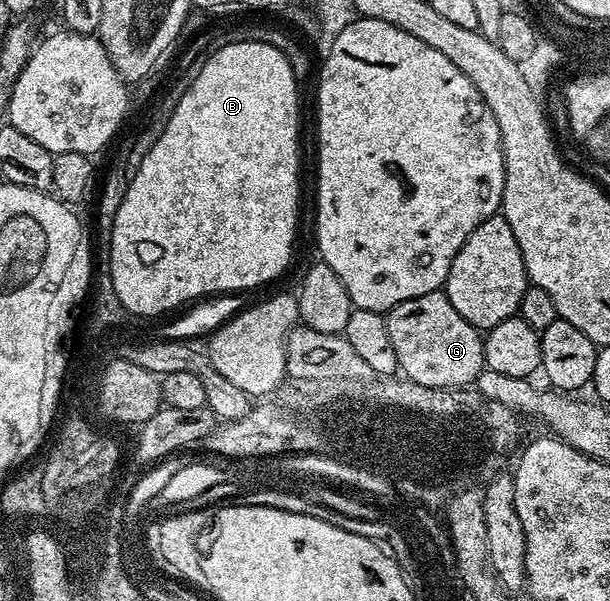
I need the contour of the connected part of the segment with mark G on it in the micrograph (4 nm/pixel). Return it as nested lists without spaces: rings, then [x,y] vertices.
[[[442,290],[401,301],[385,318],[400,372],[422,387],[461,389],[474,384],[485,369],[482,334],[453,309]]]

